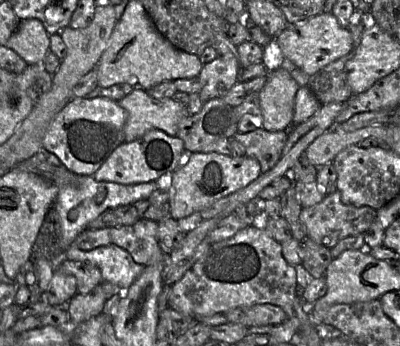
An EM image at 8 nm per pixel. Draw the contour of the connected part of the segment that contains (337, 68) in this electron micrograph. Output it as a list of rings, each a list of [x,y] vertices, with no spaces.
[[[350,51],[310,76],[308,87],[320,104],[343,103],[353,95],[347,79],[346,64],[354,55],[355,52]]]

